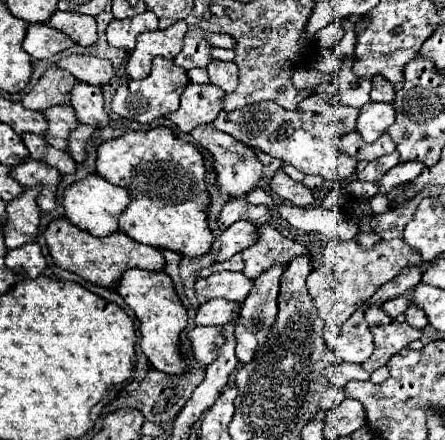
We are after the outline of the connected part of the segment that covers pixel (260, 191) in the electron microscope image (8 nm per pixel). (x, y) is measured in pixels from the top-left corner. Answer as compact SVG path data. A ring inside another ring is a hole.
M255 188L251 194L247 194L245 196L245 200L249 200L251 204L265 204L265 206L269 206L269 208L273 208L273 196L265 190L265 188Z

